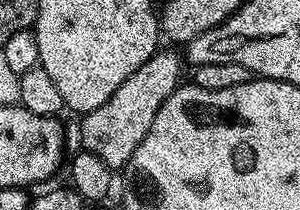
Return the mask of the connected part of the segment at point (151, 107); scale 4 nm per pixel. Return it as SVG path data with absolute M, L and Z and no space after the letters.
M165 48L158 49L157 53L147 60L115 92L111 92L109 99L99 108L80 119L81 146L91 151L103 164L107 164L113 171L120 171L135 156L135 148L143 144L143 136L147 136L151 123L155 120L155 112L163 108L163 100L171 96L182 85L181 66L183 58L180 53L172 54Z

